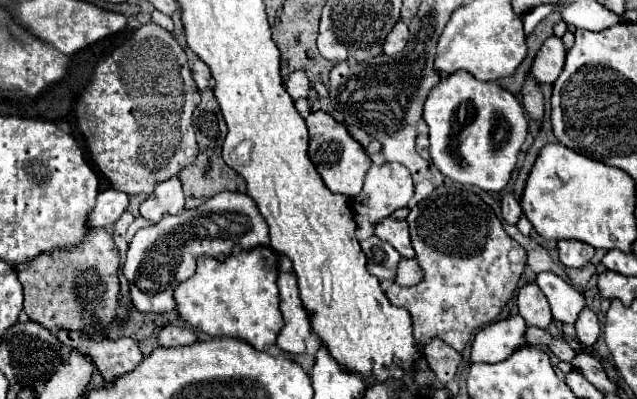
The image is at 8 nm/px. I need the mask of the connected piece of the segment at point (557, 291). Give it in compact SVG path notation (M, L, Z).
M538 273L536 283L546 295L550 309L552 309L552 317L556 321L574 323L582 307L586 307L584 297L572 285L568 285L562 277L554 273Z

